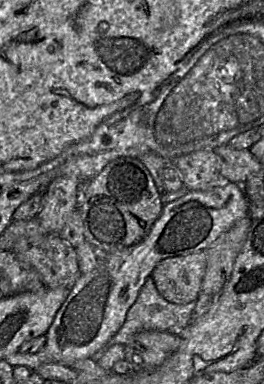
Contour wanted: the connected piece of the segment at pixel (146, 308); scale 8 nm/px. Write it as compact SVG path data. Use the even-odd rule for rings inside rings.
M151 276L147 277L141 287L137 299L127 312L125 321L121 328L107 341L107 343L98 350L92 357L94 362L102 357L105 351L115 344L126 345L130 342L135 334L143 330L158 330L169 332L177 336L181 336L190 323L192 322L192 314L195 308L195 302L187 304L175 304L165 300L157 291Z

